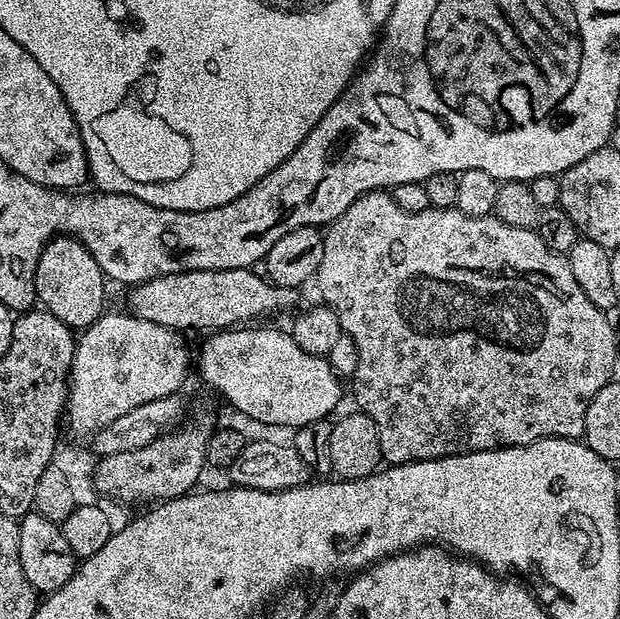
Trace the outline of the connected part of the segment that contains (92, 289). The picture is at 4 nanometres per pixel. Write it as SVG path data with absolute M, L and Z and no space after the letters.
M54 237L43 247L39 263L35 267L35 291L40 308L55 315L58 323L74 331L84 331L95 324L106 312L105 272L95 263L95 255L87 251L82 241L75 237Z

